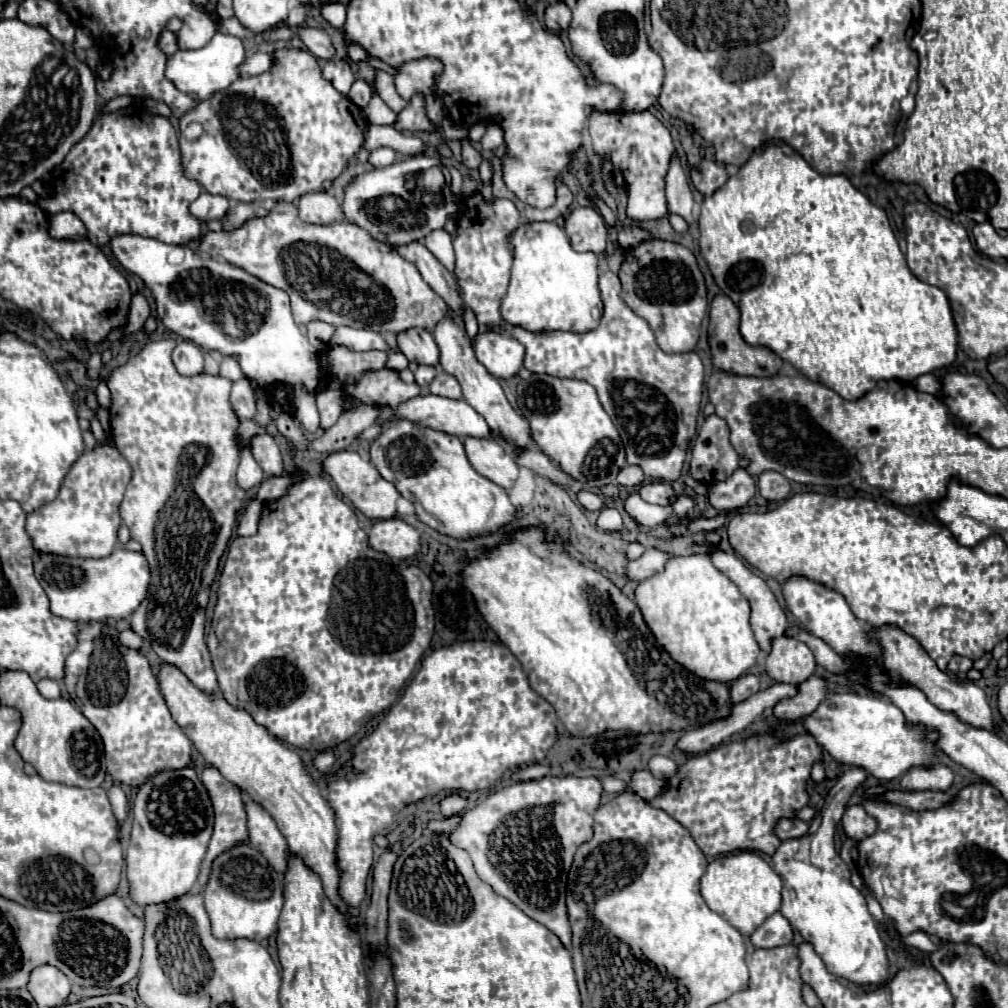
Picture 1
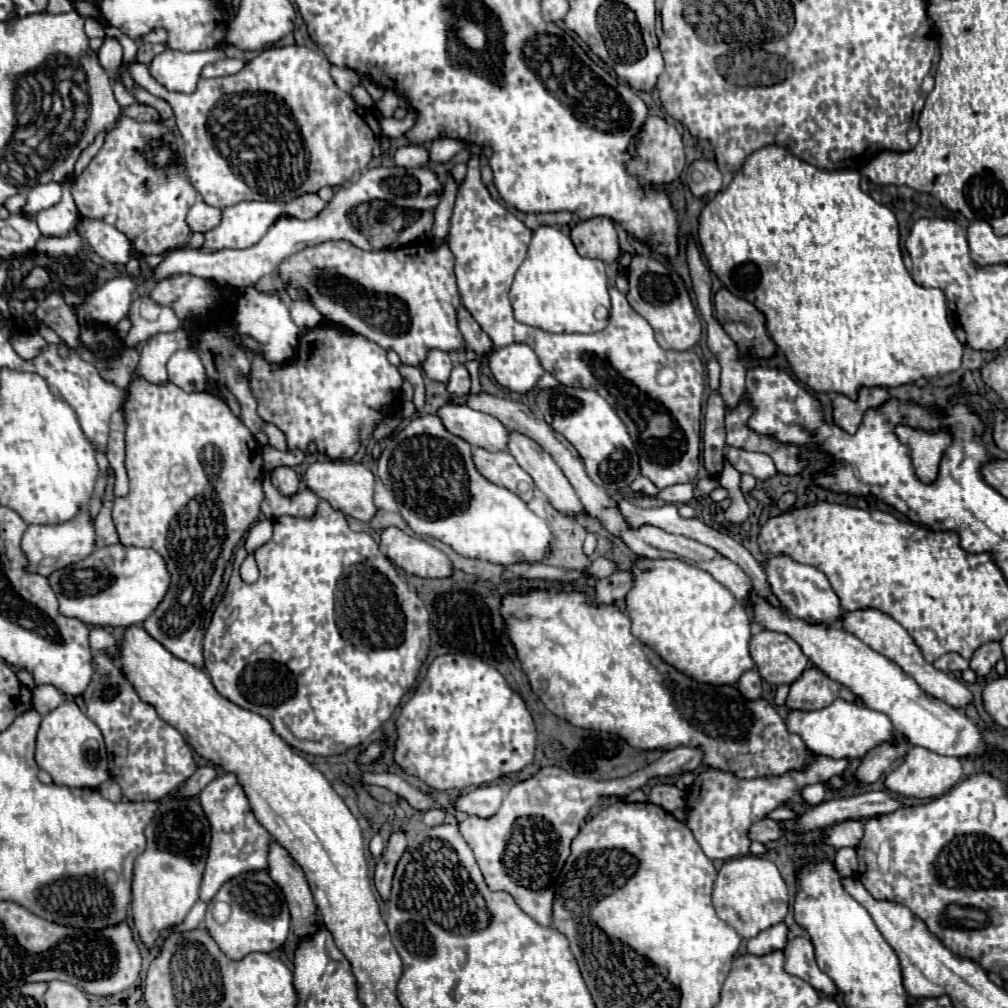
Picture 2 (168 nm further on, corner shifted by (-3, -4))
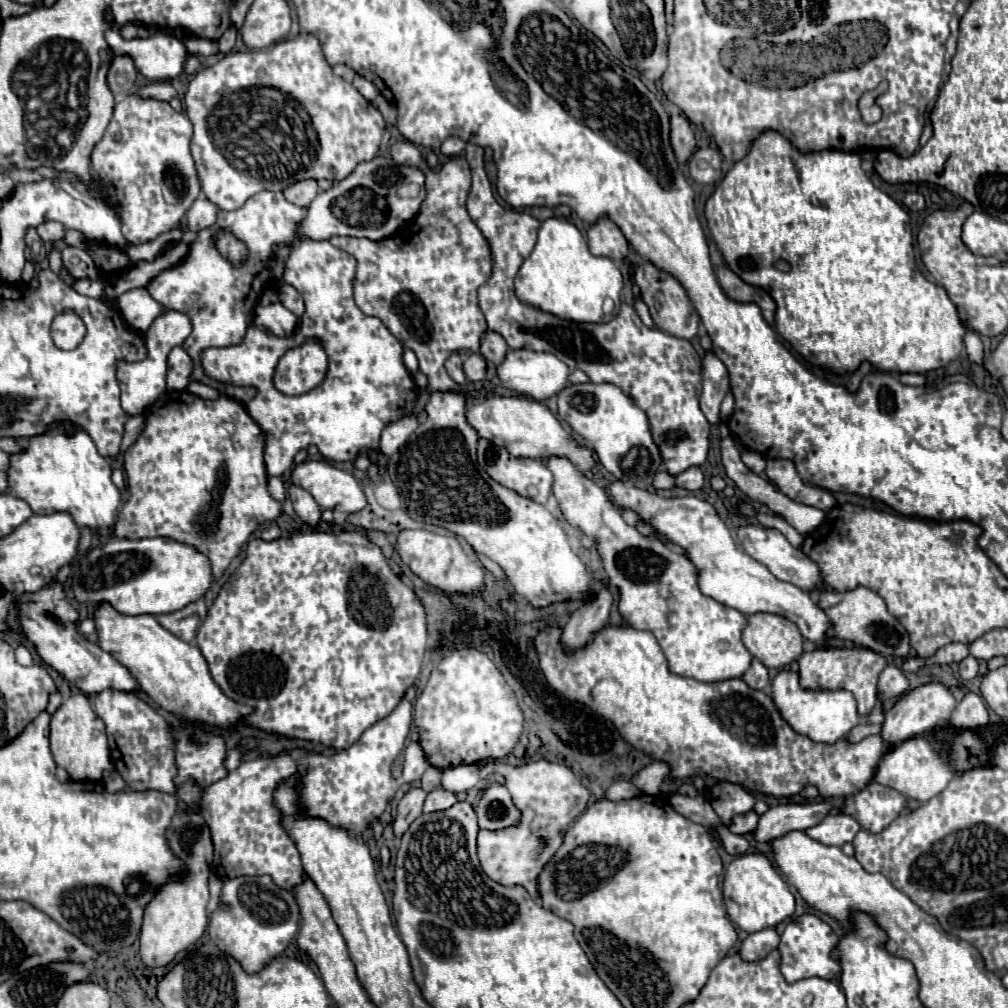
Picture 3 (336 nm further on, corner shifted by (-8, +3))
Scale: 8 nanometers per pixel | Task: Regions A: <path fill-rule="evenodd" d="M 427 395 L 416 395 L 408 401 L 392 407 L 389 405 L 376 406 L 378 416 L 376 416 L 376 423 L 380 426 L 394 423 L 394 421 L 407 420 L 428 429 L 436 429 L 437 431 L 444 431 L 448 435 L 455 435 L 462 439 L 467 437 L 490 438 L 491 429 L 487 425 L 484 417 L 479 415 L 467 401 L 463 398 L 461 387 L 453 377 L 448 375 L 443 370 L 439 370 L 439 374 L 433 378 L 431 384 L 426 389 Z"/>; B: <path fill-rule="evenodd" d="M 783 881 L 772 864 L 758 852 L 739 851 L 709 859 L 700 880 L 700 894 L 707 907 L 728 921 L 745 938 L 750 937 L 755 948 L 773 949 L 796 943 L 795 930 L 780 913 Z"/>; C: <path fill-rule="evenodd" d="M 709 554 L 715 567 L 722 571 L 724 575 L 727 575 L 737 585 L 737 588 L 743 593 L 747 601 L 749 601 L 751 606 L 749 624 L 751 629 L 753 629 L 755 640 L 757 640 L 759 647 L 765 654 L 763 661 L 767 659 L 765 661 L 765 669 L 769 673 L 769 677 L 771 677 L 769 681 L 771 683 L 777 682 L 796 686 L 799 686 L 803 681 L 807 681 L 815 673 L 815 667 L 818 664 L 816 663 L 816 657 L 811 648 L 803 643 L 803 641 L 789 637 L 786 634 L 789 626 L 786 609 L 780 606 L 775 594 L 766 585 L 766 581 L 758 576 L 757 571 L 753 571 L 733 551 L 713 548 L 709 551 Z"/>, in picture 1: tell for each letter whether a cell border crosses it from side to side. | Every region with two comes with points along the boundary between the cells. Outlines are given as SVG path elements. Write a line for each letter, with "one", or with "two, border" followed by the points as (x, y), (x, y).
A: two, border (428, 392), (448, 398), (462, 398)
B: two, border (779, 912), (773, 912), (750, 936)
C: two, border (786, 634), (775, 638), (771, 642), (770, 650), (765, 655)

